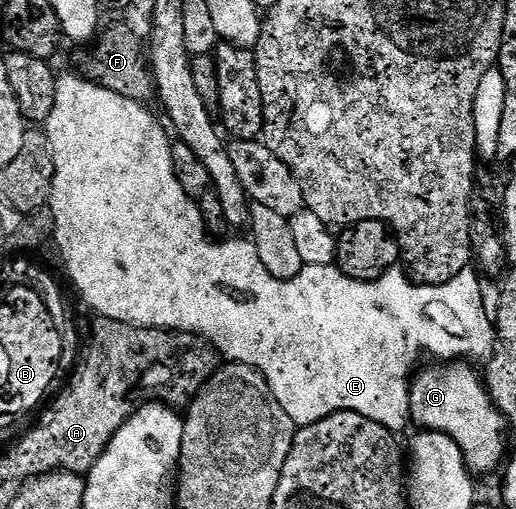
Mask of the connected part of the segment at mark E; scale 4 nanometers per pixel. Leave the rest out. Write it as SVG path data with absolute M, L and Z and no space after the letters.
M60 74L56 78L57 101L53 101L53 113L49 113L45 124L55 162L55 176L49 208L55 218L53 243L59 246L59 251L63 254L63 263L67 266L68 277L75 282L80 297L95 310L96 316L104 315L117 321L136 323L138 327L164 327L166 331L184 331L199 335L206 339L224 360L244 363L258 369L266 377L273 397L277 397L277 405L281 405L281 409L289 413L296 428L313 425L338 411L352 411L361 413L361 417L369 417L369 421L377 421L385 425L385 429L402 433L406 427L409 427L411 418L413 375L411 367L420 366L419 358L422 357L423 351L427 355L432 355L435 358L432 360L435 361L476 361L475 359L486 361L490 359L491 351L495 348L495 329L492 316L489 314L489 307L487 311L486 305L483 304L483 287L479 284L478 277L474 275L474 270L463 271L448 283L442 283L440 287L420 285L399 269L386 271L381 278L362 283L359 279L350 279L335 265L329 267L325 265L303 266L301 273L297 273L297 277L292 279L273 277L267 272L265 265L261 265L261 257L257 257L257 249L250 238L231 239L232 237L227 237L222 240L223 247L214 247L216 244L207 234L198 202L187 196L185 189L181 189L181 181L177 181L173 173L172 136L162 122L159 124L155 120L154 113L147 111L151 109L129 97L121 97L121 93L113 93L99 86L98 83L84 81L78 74L75 75Z

